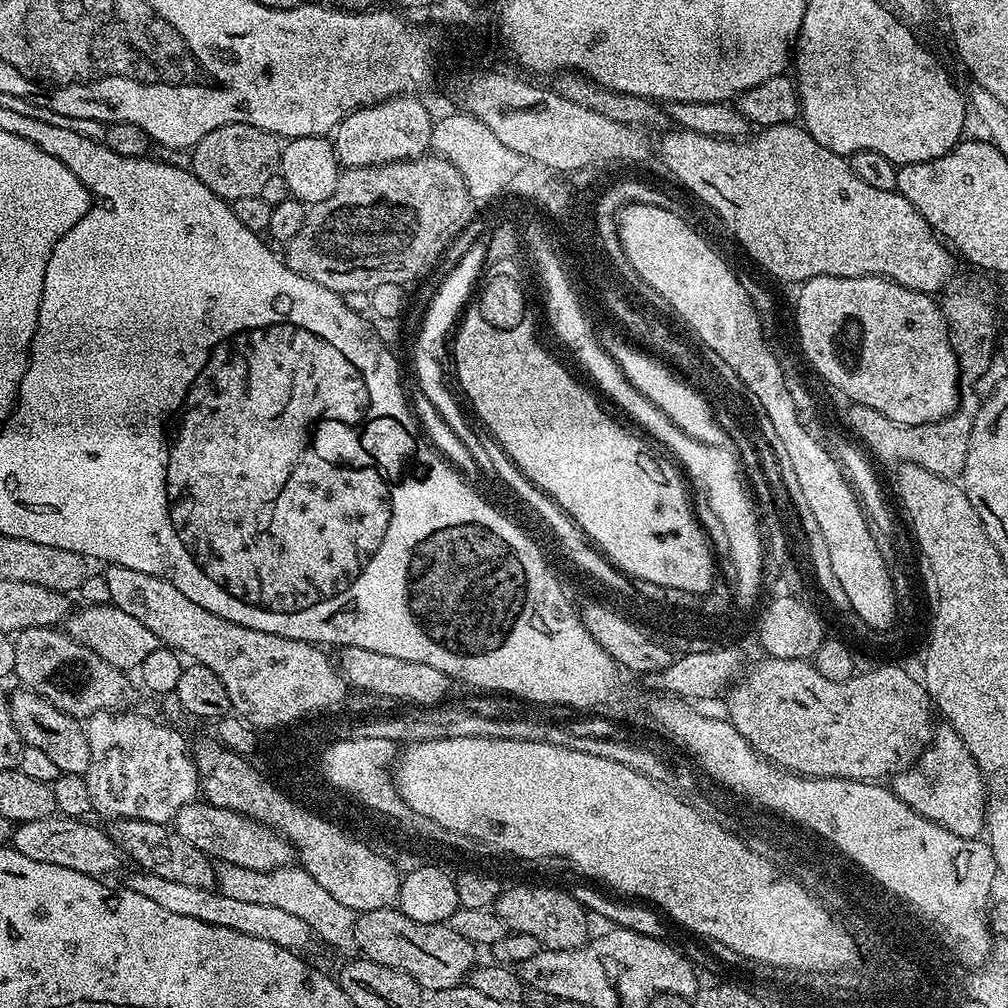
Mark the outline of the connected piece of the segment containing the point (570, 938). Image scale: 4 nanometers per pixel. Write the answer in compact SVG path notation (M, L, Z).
M516 884L513 888L505 887L496 899L494 905L496 917L504 924L505 929L530 934L536 936L538 942L544 948L553 948L554 950L574 950L587 944L590 939L588 932L589 913L583 906L574 899L571 891L563 892L560 888L535 888L532 884Z

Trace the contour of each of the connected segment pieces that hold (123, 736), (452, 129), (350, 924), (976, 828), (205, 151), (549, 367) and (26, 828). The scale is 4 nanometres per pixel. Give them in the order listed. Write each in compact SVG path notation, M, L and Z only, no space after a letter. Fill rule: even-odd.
M111 711L95 712L94 715L87 717L84 724L84 733L90 742L90 766L88 771L84 773L83 778L86 786L90 790L90 802L92 803L92 812L108 816L112 820L145 820L146 822L154 822L155 824L168 824L176 817L178 810L182 810L182 806L192 803L197 799L198 789L200 786L200 778L196 774L196 761L190 748L184 745L184 740L172 728L167 728L164 724L159 724L156 720L151 720L148 716L112 716Z
M467 114L460 116L444 116L432 125L431 151L441 156L462 174L466 182L466 190L474 198L486 198L490 202L495 201L499 192L507 189L511 180L518 174L522 167L522 158L514 154L514 150L502 146L498 138L490 130L481 128L478 118Z
M217 863L216 888L226 894L226 898L239 898L241 902L262 902L266 906L278 906L278 910L294 914L306 922L306 926L310 926L317 941L325 940L332 948L344 948L352 944L357 913L342 906L342 902L338 902L332 895L326 894L326 890L322 890L316 879L302 867L289 866L259 872L247 869L246 866Z
M947 726L937 727L930 743L907 768L891 777L890 787L924 820L934 822L962 838L976 838L984 832L989 793L984 792L986 777L976 759L966 750L962 738Z
M227 124L210 130L190 149L190 170L214 194L226 201L254 198L260 195L262 185L277 175L280 166L281 141L271 132L249 124Z
M464 318L459 321L458 331L454 336L454 344L455 340L456 369L454 369L454 375L459 380L459 391L464 391L468 395L468 400L472 403L473 410L476 411L475 419L489 428L495 443L499 444L505 454L512 459L519 472L528 477L537 488L548 495L570 517L580 532L613 565L624 564L624 575L627 577L630 573L636 572L641 578L649 582L667 582L668 584L674 584L677 588L707 587L708 580L712 580L713 545L711 543L708 544L707 534L700 529L700 524L696 521L696 516L692 513L691 506L688 505L689 489L686 487L685 477L681 475L677 465L671 459L668 459L669 461L659 460L634 433L627 432L618 421L611 420L600 409L599 402L558 361L548 360L547 354L542 352L540 346L542 344L541 337L528 338L526 336L526 338L520 340L520 332L514 332L514 334L508 334L508 332L500 332L500 334L498 332L480 332L474 324L471 324L468 318Z
M53 814L46 818L38 818L34 822L16 824L12 829L11 847L18 854L26 854L26 858L34 858L34 862L46 862L50 866L66 866L70 870L78 870L78 874L86 874L97 878L108 878L111 872L120 868L122 853L116 843L110 839L107 831L95 828L84 818L69 818Z

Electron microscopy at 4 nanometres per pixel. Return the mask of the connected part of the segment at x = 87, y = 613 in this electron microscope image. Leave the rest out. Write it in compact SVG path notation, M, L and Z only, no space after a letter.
M103 604L102 606L80 606L69 615L66 621L66 631L69 636L94 650L98 658L102 658L107 664L113 664L121 672L128 674L139 669L142 658L147 658L154 650L162 647L160 639L154 634L154 630L142 626L138 618L126 614L123 610L118 610L113 604Z

